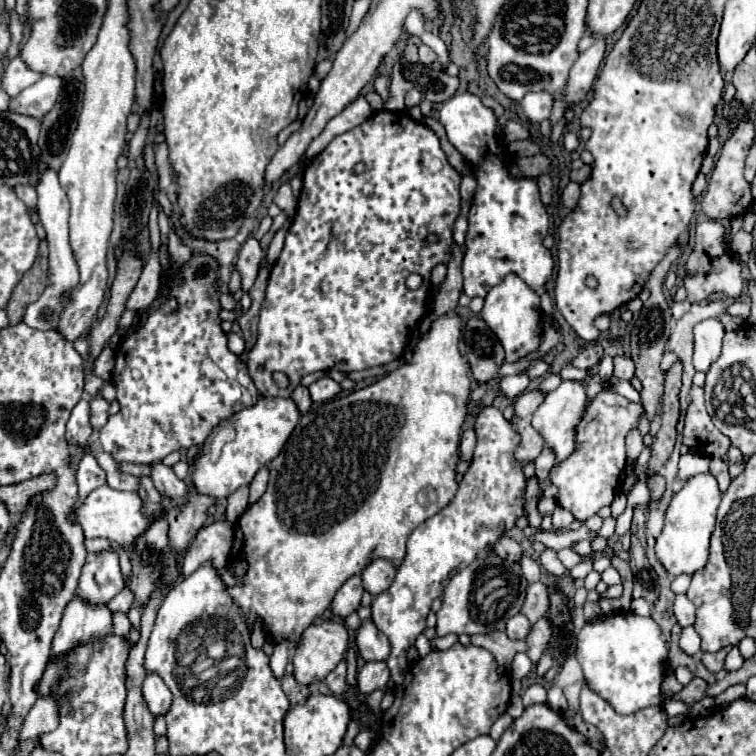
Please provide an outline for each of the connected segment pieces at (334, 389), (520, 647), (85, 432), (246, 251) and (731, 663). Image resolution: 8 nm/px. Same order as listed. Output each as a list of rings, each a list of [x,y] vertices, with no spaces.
[[[320,378],[308,390],[310,390],[310,396],[314,402],[326,402],[330,398],[336,398],[342,392],[342,386],[332,378]]]
[[[490,632],[484,636],[472,636],[470,638],[474,646],[482,646],[490,650],[496,658],[496,662],[504,668],[510,668],[514,654],[526,652],[526,642],[524,640],[512,640],[508,638],[506,632]]]
[[[80,400],[74,410],[72,410],[72,416],[68,420],[68,426],[66,426],[66,440],[70,444],[82,444],[82,442],[88,442],[88,438],[92,436],[92,426],[90,426],[90,406],[88,406],[88,400]]]
[[[250,236],[246,240],[246,244],[242,246],[242,250],[238,254],[238,262],[236,262],[236,270],[242,274],[242,290],[244,292],[248,292],[250,286],[254,284],[262,256],[264,256],[264,250],[260,246],[260,240]]]
[[[734,646],[734,648],[728,652],[728,656],[726,656],[726,670],[728,670],[728,672],[738,670],[738,668],[742,666],[742,662],[744,662],[744,658],[742,658],[738,646]]]

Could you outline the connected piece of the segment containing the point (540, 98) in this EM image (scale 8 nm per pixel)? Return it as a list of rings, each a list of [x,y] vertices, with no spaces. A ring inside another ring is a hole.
[[[530,92],[522,98],[522,110],[528,118],[532,118],[532,122],[542,122],[550,118],[550,110],[552,110],[552,96],[546,92]]]

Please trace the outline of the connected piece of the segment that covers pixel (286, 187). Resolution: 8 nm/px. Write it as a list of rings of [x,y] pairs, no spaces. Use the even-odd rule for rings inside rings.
[[[284,182],[278,190],[278,194],[274,196],[274,202],[280,206],[280,210],[286,214],[286,216],[292,216],[294,214],[294,208],[296,208],[296,198],[290,190],[290,184]]]

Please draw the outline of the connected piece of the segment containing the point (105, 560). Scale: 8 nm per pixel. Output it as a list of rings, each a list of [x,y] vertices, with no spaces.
[[[104,550],[96,552],[96,556],[88,556],[78,580],[76,596],[90,602],[90,606],[102,606],[122,590],[124,578],[118,566],[118,554],[114,550]]]

